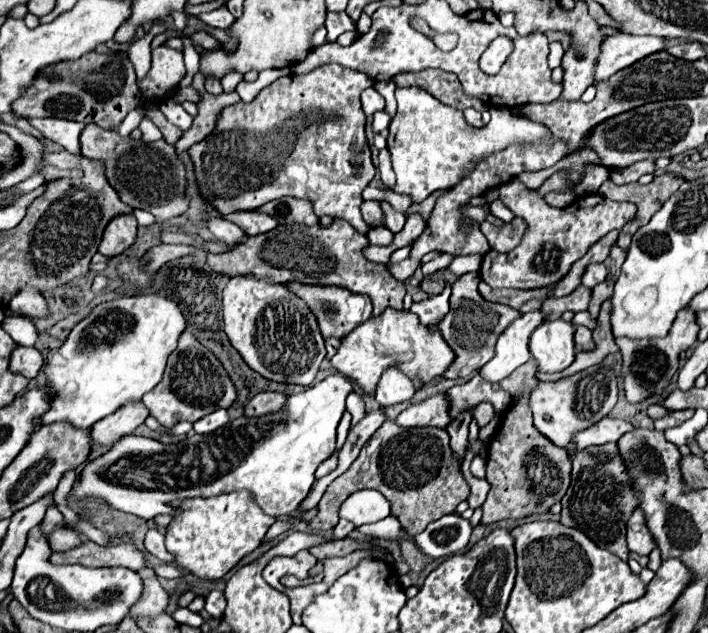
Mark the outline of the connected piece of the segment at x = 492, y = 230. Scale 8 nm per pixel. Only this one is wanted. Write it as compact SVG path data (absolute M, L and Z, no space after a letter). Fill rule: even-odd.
M516 217L506 227L492 227L492 223L488 223L488 221L484 221L480 227L482 227L482 233L486 235L490 247L498 249L498 251L514 249L526 231L526 223L520 217Z

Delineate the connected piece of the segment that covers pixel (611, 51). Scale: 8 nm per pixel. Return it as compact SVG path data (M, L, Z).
M614 35L606 37L600 45L600 55L596 59L594 83L602 83L604 79L612 77L616 71L652 55L664 47L660 37L648 35Z

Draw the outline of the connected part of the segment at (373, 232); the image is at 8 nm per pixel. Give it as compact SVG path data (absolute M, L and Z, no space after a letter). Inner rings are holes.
M384 226L371 227L367 233L370 245L387 246L389 245L394 234Z

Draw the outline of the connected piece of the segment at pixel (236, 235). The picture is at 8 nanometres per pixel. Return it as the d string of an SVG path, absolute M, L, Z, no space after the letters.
M210 217L208 219L208 227L214 233L214 237L224 241L228 247L236 247L238 243L242 243L248 237L236 223L220 219L220 217Z

